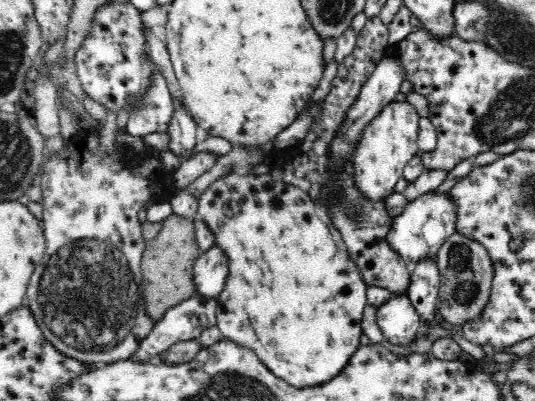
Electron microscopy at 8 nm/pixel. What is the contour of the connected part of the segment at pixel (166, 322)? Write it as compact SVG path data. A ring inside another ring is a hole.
M200 295L188 298L180 305L170 307L158 322L155 322L153 329L148 336L140 342L138 350L132 354L130 360L137 363L148 364L156 361L156 356L168 350L176 342L199 338L200 334L216 324L217 301L212 298L204 298Z

